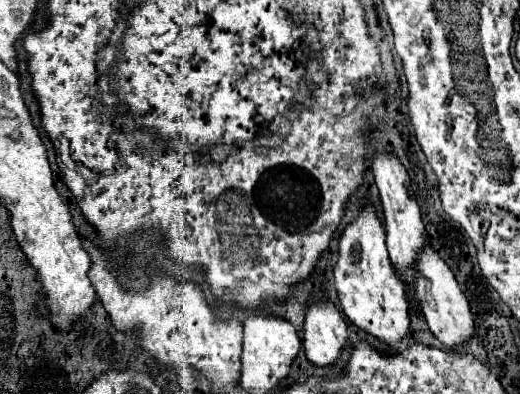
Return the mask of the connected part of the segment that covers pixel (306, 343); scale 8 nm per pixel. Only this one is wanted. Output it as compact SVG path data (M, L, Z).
M315 302L303 326L303 350L317 368L333 366L347 344L347 324L333 302Z

